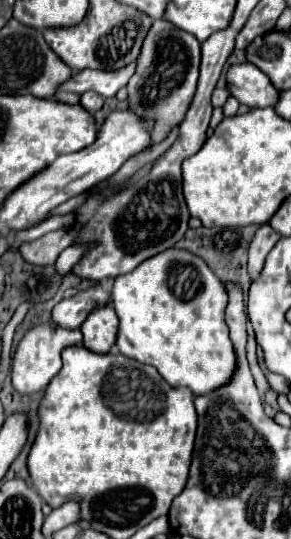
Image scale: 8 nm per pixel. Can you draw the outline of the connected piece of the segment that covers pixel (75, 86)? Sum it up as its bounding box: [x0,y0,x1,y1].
[60,61,136,99]

